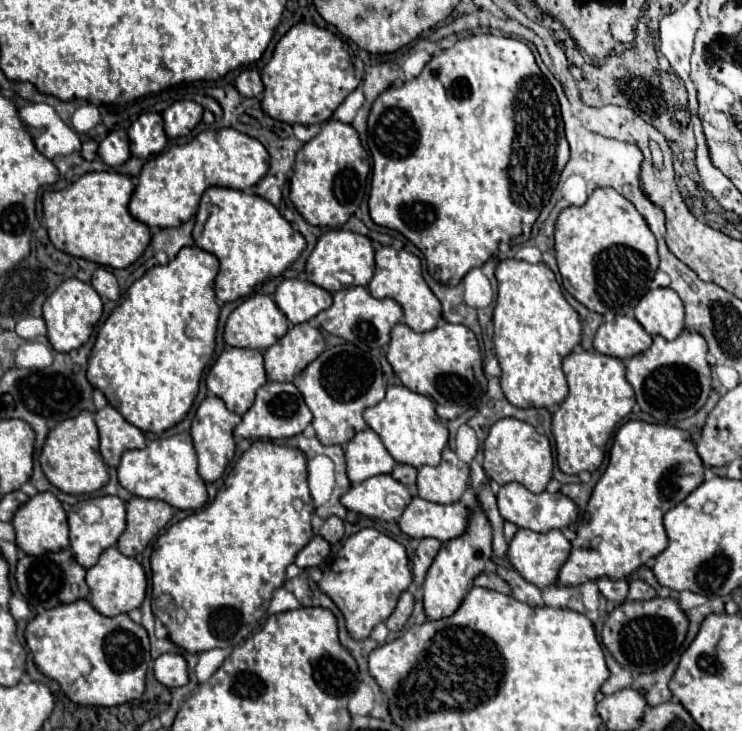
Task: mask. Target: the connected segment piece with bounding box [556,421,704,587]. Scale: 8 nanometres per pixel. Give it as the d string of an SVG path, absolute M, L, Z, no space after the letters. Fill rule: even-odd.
M624 423L610 447L610 461L596 483L586 515L576 529L572 553L558 573L558 585L578 587L600 577L626 579L648 559L660 555L668 537L662 517L704 481L704 465L690 435L668 425Z

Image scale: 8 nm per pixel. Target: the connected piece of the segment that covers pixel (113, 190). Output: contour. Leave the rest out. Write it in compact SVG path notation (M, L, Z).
M86 173L62 191L46 191L42 195L46 231L56 249L106 265L122 269L132 265L150 243L150 229L128 213L128 201L134 191L130 177L120 173Z

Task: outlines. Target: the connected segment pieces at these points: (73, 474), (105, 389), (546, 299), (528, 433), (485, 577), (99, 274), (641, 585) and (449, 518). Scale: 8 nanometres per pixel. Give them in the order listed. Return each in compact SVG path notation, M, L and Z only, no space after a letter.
M84 411L68 421L60 421L54 429L50 429L38 459L46 479L64 493L86 495L108 483L108 469L98 451L98 429L90 411Z
M184 247L168 265L156 265L146 271L126 291L122 305L118 305L98 331L90 361L88 381L100 389L108 403L122 413L122 417L144 433L164 433L184 419L190 411L204 367L212 359L220 307L214 295L214 279L218 273L218 259L200 247Z
M518 259L500 261L496 267L498 279L498 299L494 307L494 351L502 369L500 387L506 399L514 407L556 407L568 395L566 377L562 373L562 359L580 343L582 325L578 313L564 299L554 273L544 263L526 263Z
M500 419L490 427L484 441L484 471L500 485L516 481L532 493L542 493L552 479L552 447L546 435L538 433L530 423L520 419Z
M480 573L480 575L474 579L474 585L480 585L480 587L486 587L486 589L504 593L504 595L510 595L510 593L512 593L510 585L508 585L500 575L496 575L496 573Z
M104 267L94 271L92 287L98 291L100 297L106 297L106 299L112 299L112 301L118 301L118 297L120 297L120 287L118 287L116 277L110 271L106 271Z
M632 581L630 583L630 593L628 599L648 599L648 597L656 597L656 591L646 583L646 581Z
M414 497L400 515L398 527L414 539L434 537L438 541L448 541L464 533L468 513L470 509L464 503L440 505Z

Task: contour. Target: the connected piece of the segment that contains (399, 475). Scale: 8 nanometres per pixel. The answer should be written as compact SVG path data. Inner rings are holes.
M396 465L394 471L392 471L392 477L396 477L396 481L400 481L408 487L416 485L416 475L418 475L418 471L410 465Z

